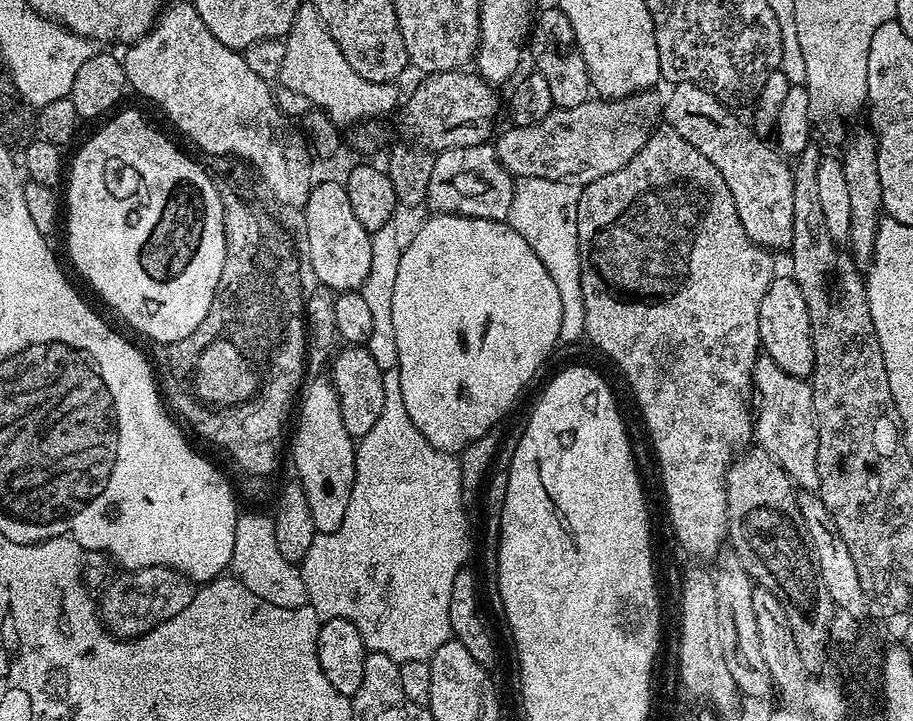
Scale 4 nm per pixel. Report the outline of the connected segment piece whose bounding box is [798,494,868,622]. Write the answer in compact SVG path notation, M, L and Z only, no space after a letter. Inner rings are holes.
M816 494L801 495L798 503L804 523L804 535L812 546L816 566L820 570L822 582L826 582L826 590L833 605L858 620L857 622L863 621L867 617L866 594L862 594L858 570L854 570L854 558L850 558L850 550L846 550L846 542L842 542L842 534L838 534L838 525L834 523L834 518L830 518L830 510L826 510L826 506Z

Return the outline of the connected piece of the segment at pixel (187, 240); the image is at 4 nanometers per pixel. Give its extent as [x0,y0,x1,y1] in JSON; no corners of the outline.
[66,111,226,346]

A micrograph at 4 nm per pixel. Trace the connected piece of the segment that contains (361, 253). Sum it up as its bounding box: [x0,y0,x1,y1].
[302,180,370,293]

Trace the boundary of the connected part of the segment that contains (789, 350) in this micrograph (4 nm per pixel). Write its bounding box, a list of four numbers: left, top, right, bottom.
[758,274,814,378]

